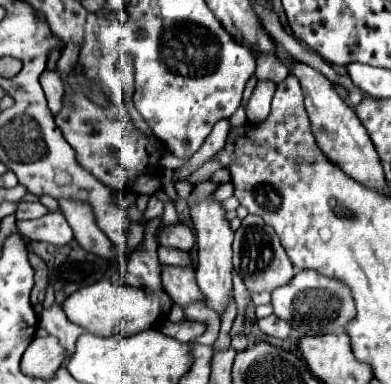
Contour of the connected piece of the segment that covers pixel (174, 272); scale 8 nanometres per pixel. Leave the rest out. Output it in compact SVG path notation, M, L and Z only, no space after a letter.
M161 263L161 283L163 289L181 307L189 305L191 301L203 301L199 287L195 283L195 271L191 267L171 267Z

